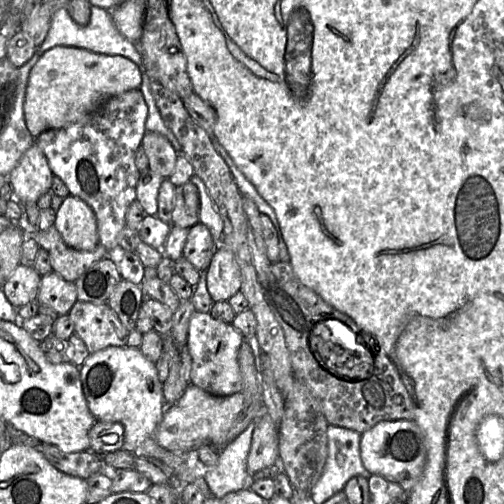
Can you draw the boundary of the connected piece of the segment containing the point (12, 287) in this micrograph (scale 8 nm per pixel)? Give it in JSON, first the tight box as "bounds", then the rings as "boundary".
{"bounds":[2,264,41,308],"boundary":[[[19,264],[6,279],[2,289],[9,302],[20,308],[32,300],[37,300],[41,275],[33,266]]]}

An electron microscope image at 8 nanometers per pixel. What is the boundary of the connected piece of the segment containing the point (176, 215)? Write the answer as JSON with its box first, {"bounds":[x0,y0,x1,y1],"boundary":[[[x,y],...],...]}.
{"bounds":[172,181,199,229],"boundary":[[[187,181],[175,188],[175,203],[172,211],[172,226],[189,229],[199,221],[199,192]]]}

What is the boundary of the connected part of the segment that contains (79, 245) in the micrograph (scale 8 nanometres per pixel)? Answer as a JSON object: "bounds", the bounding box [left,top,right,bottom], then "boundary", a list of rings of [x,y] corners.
{"bounds":[55,196,99,250],"boundary":[[[66,196],[56,212],[55,227],[64,241],[78,250],[93,250],[99,244],[97,219],[81,198]]]}

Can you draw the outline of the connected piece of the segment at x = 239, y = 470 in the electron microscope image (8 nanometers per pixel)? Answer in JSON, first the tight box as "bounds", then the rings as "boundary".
{"bounds":[203,421,257,499],"boundary":[[[252,421],[232,442],[223,447],[215,466],[203,469],[203,477],[215,499],[247,487],[250,474],[247,457],[257,421]]]}

